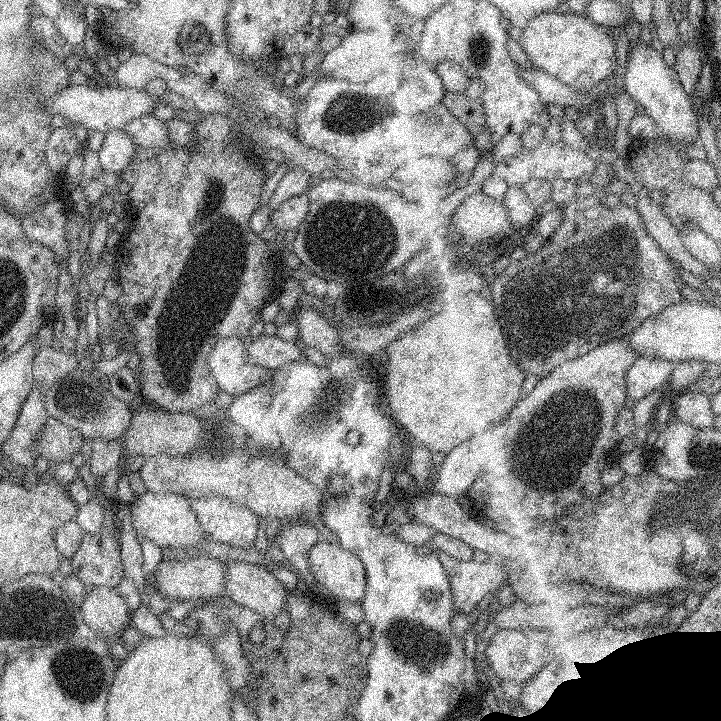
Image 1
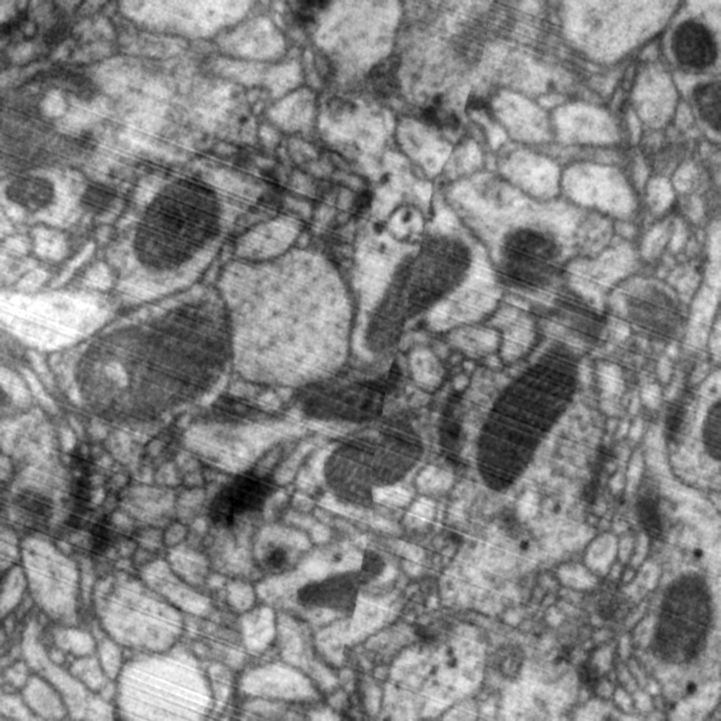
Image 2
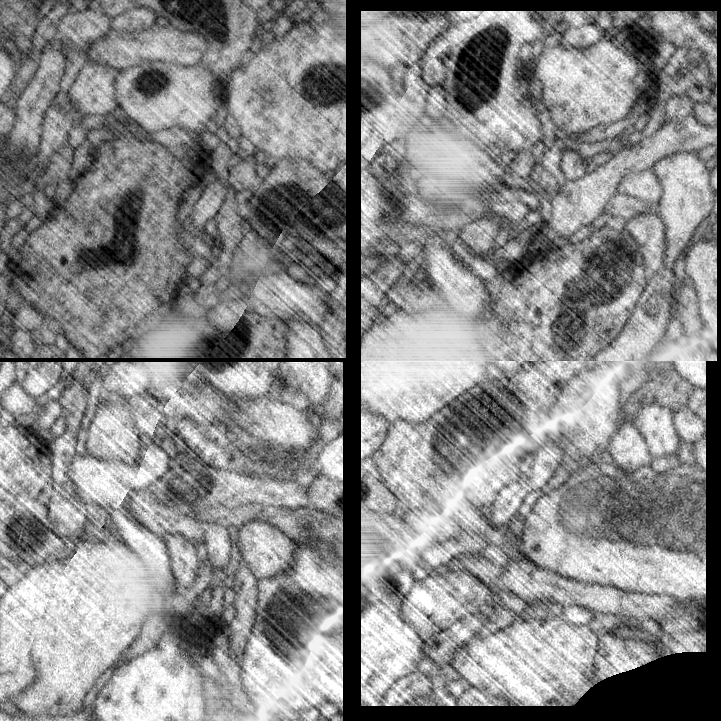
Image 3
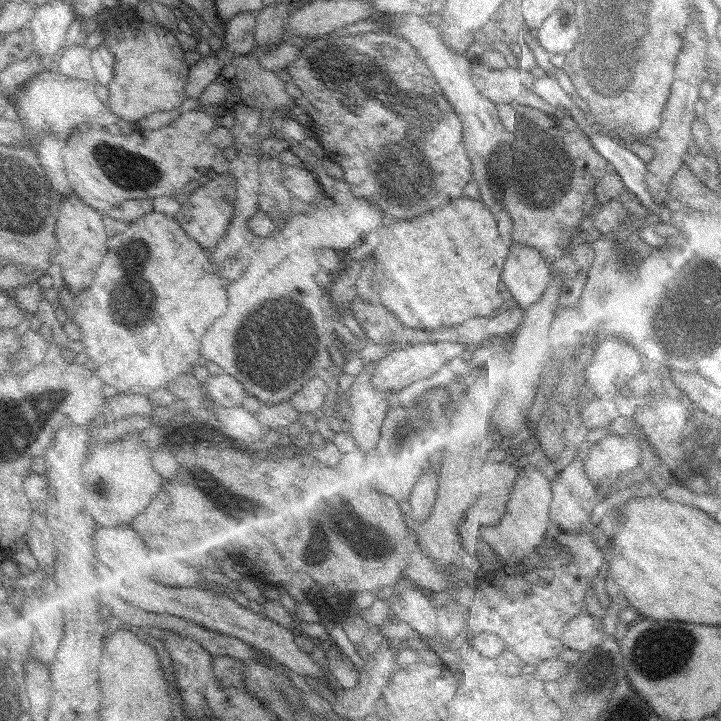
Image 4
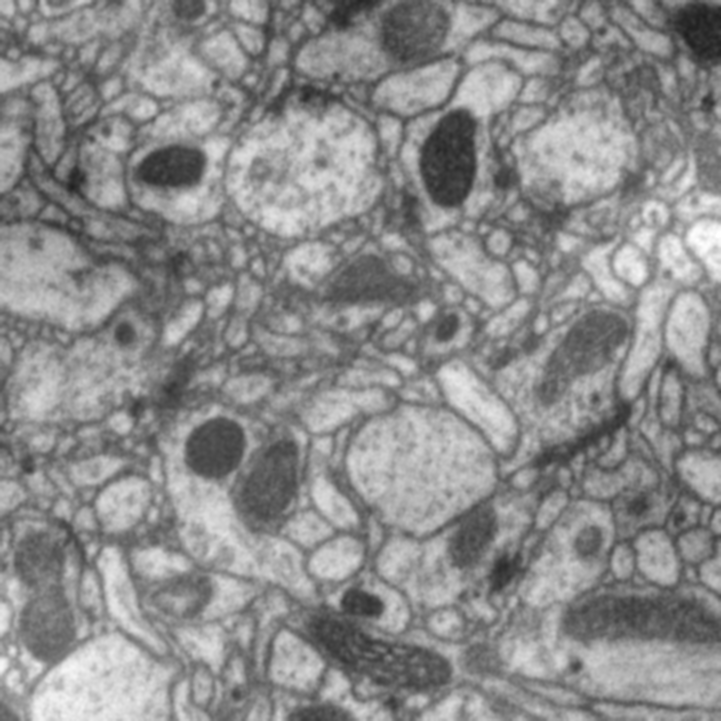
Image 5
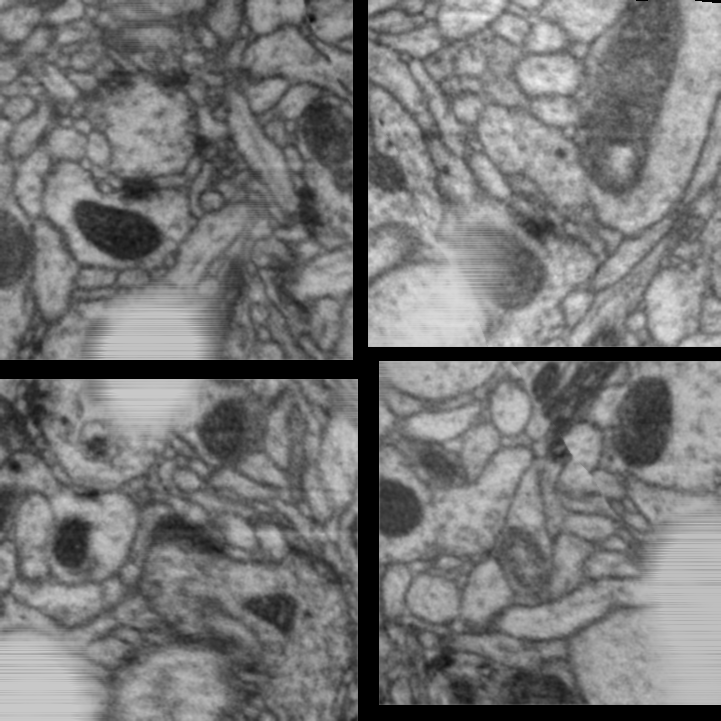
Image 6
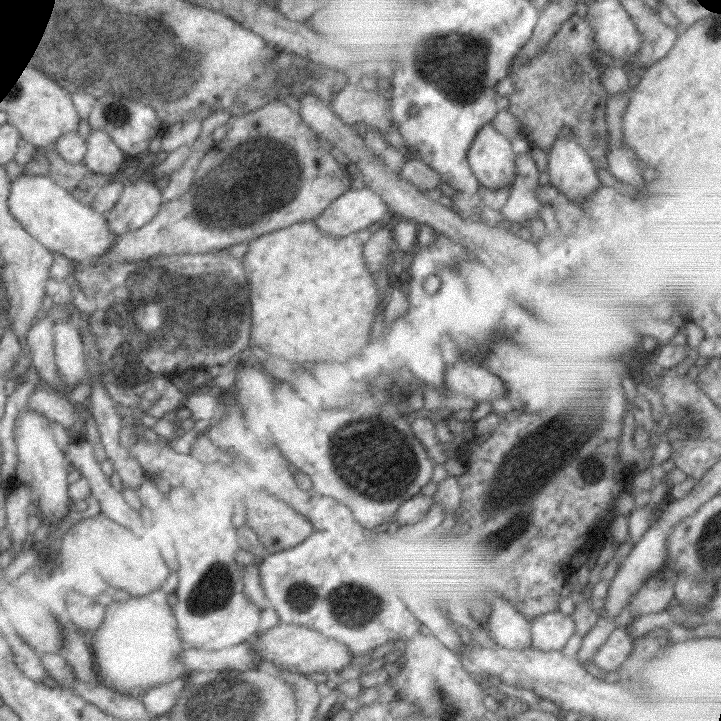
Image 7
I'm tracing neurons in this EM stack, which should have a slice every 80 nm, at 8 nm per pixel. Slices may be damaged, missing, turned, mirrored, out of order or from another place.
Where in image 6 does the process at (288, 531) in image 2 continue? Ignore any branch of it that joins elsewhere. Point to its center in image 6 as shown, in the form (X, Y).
(216, 231)

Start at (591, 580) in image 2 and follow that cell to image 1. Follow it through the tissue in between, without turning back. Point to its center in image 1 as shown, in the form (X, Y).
(147, 130)

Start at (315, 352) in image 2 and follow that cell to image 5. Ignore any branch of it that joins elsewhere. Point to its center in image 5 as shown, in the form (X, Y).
(416, 468)

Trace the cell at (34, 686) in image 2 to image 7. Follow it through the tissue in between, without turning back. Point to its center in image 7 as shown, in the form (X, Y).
(35, 623)

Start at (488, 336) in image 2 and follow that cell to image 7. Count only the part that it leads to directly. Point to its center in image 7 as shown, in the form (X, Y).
(471, 379)

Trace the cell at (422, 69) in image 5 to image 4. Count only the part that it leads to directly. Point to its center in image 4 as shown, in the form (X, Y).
(83, 241)

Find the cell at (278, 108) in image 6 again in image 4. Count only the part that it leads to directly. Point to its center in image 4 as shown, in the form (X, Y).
(323, 16)

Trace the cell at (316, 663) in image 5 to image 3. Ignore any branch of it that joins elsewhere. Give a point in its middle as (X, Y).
(269, 554)

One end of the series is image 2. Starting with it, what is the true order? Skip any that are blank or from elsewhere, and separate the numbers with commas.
2, 1, 7, 4, 3, 6, 5

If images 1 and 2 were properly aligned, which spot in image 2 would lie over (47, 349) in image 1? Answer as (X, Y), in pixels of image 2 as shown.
(690, 367)

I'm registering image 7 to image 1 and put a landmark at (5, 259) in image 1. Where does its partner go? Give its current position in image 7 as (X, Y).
(701, 573)

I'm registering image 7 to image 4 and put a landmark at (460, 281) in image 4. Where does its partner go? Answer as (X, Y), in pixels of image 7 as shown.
(318, 272)

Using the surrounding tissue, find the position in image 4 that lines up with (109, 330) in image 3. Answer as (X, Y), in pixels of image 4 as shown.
(382, 534)

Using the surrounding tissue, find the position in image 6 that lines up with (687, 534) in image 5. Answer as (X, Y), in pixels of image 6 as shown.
(538, 34)

